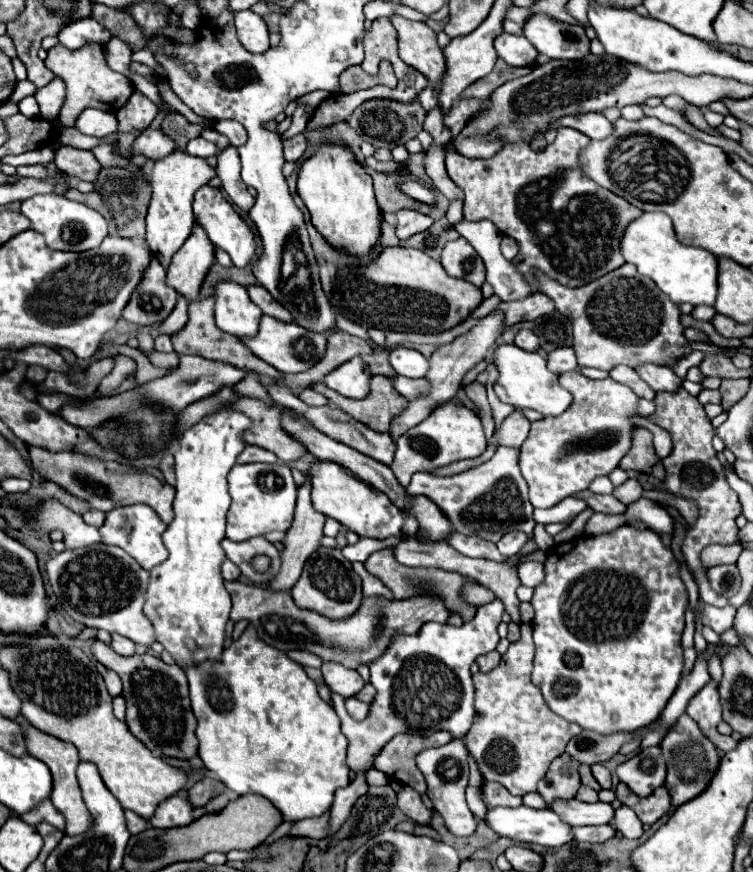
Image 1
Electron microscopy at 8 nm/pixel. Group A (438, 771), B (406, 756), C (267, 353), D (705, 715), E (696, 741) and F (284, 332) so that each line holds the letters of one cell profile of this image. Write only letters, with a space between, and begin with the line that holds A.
A
B
C F
D
E

